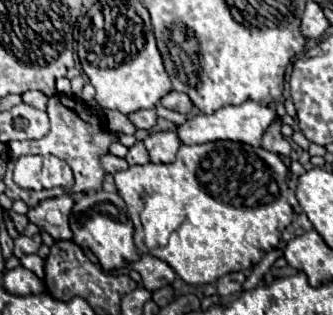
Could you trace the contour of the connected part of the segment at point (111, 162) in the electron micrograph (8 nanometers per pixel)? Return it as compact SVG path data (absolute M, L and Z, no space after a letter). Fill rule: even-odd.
M113 154L101 156L99 162L101 162L103 170L109 172L109 174L115 174L115 172L119 172L119 170L127 170L127 168L129 168L129 164L127 164L123 158L117 158L117 156L113 156Z

